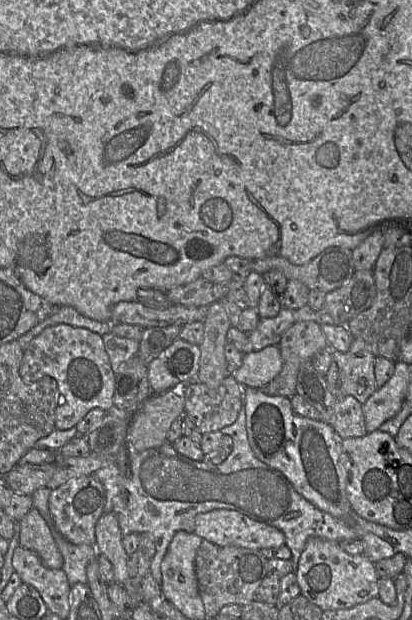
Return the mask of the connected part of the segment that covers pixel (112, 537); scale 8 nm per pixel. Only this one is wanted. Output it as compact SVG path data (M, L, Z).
M103 513L95 526L98 554L104 555L112 564L117 583L123 585L128 578L129 556L123 547L123 534L113 513Z

